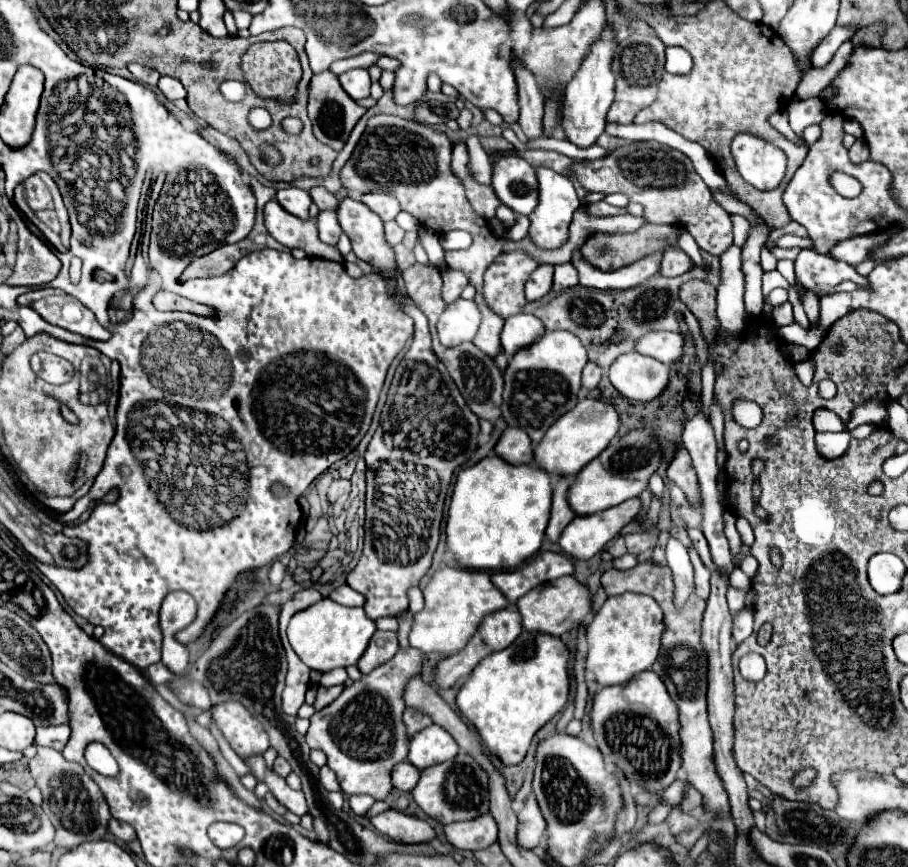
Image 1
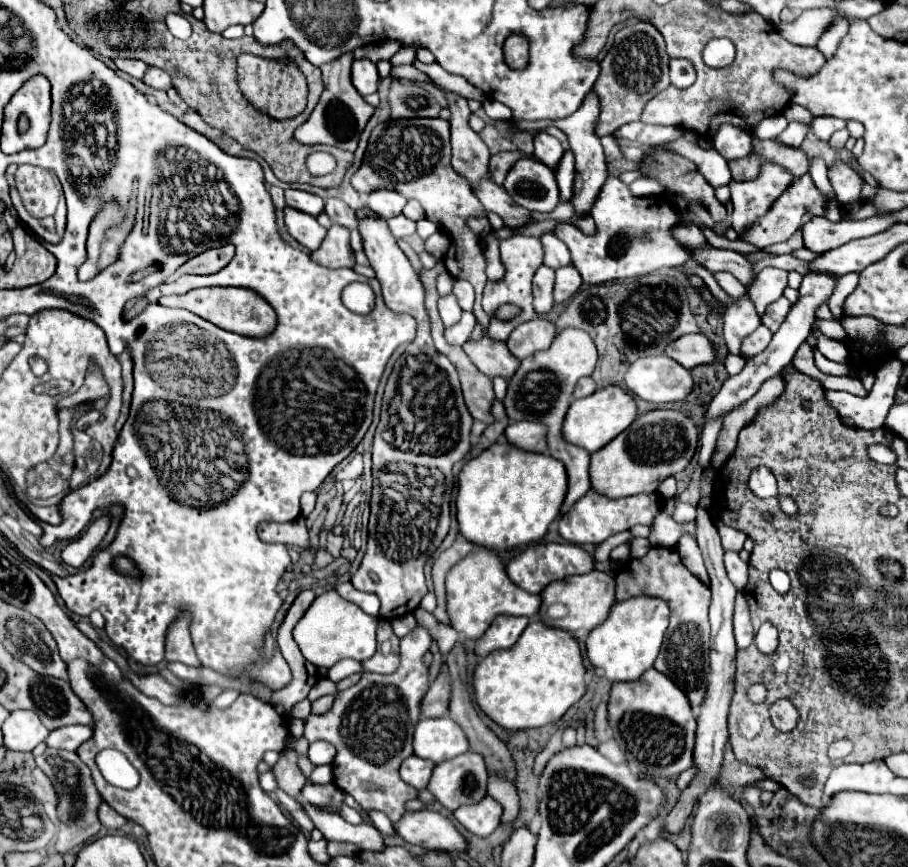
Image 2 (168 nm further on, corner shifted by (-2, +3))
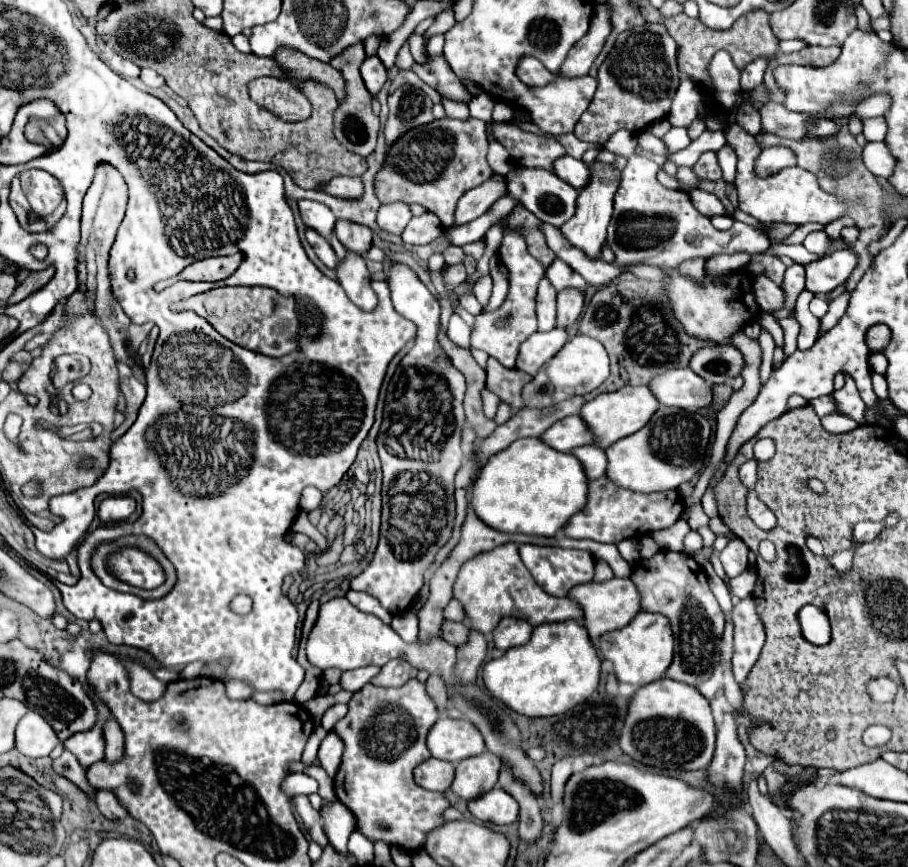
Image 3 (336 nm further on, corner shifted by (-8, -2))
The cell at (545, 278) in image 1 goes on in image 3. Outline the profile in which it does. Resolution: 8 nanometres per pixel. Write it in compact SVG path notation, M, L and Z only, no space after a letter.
M547 278L539 282L539 292L537 292L537 318L539 318L539 330L551 330L555 328L555 298L557 290L551 286Z

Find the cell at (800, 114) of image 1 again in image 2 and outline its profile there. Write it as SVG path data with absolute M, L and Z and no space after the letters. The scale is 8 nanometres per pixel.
M789 123L783 133L779 133L775 139L781 141L787 147L799 147L803 143L803 137L807 135L809 127L803 123Z

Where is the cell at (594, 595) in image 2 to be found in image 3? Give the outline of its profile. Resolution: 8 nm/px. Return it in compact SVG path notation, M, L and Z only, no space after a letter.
M611 578L607 582L593 582L591 580L591 582L585 582L585 584L577 584L569 590L567 598L581 606L581 610L583 610L581 624L587 628L591 640L605 634L605 632L623 628L641 610L637 588L633 586L633 582L629 578Z

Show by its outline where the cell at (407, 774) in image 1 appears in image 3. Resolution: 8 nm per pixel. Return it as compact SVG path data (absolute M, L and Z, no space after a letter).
M435 758L425 760L413 770L415 782L425 790L435 790L435 792L445 792L453 782L453 774L455 766L451 762L441 762Z

